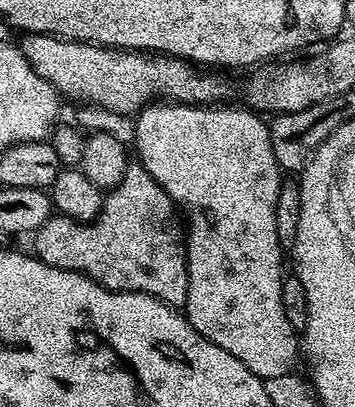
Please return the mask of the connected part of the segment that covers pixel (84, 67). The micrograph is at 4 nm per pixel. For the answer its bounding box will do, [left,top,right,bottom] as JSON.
[20,33,226,115]

